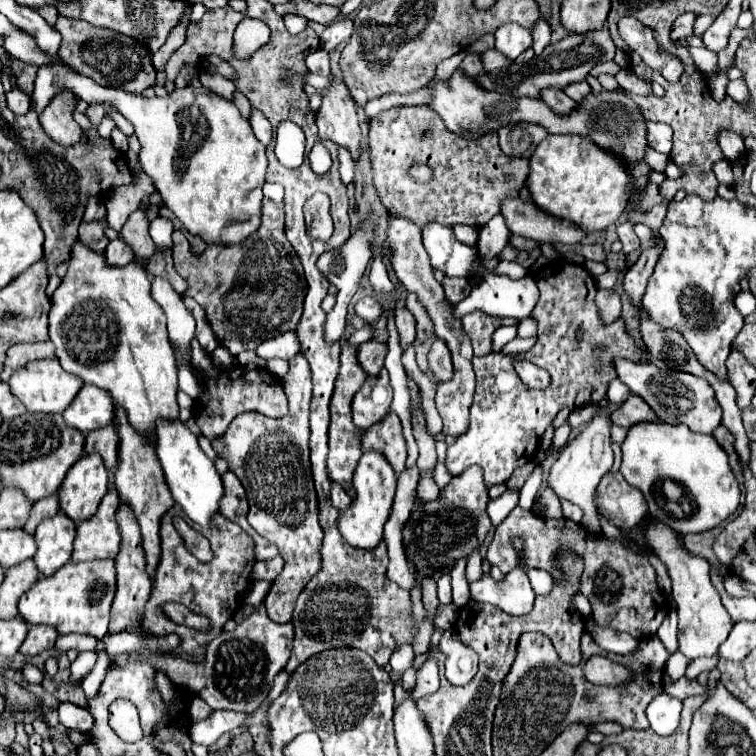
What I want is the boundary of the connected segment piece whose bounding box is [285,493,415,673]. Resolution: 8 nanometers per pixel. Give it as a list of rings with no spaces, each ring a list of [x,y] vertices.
[[[319,493],[319,523],[325,531],[321,557],[323,567],[297,599],[293,613],[295,641],[287,671],[293,673],[311,655],[335,649],[335,647],[357,647],[369,653],[379,667],[389,663],[389,655],[403,641],[411,643],[415,627],[411,619],[411,597],[409,591],[401,589],[387,577],[387,547],[381,541],[373,551],[357,551],[345,543],[343,535],[337,531],[337,509],[331,505],[329,493]]]

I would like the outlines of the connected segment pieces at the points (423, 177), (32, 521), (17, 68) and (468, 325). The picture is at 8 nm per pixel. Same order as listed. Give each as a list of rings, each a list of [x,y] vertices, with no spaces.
[[[415,163],[411,169],[409,169],[409,175],[415,183],[429,183],[431,179],[431,169],[425,167],[423,163]]]
[[[49,495],[47,499],[41,499],[41,501],[33,503],[29,521],[27,521],[27,525],[25,525],[25,531],[27,531],[27,533],[35,533],[37,525],[39,525],[43,519],[53,517],[53,515],[57,515],[57,513],[59,513],[59,499],[57,499],[57,495]]]
[[[11,59],[11,63],[13,63],[13,73],[15,73],[15,79],[17,79],[17,87],[31,95],[37,67],[35,67],[35,65],[25,65],[25,63],[13,61],[13,59]]]
[[[469,313],[461,318],[465,333],[473,343],[475,355],[491,353],[491,335],[501,325],[517,325],[515,319],[489,317],[485,313]]]

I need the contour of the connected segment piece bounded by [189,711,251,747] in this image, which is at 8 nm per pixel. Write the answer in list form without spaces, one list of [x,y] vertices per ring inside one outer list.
[[[213,711],[207,719],[191,725],[189,735],[195,743],[209,747],[219,739],[219,735],[239,729],[247,721],[249,715],[251,713],[245,713],[245,711],[237,711],[237,713],[235,711]]]

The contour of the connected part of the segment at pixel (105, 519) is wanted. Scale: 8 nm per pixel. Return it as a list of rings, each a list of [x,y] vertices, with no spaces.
[[[109,489],[97,509],[97,513],[87,519],[87,521],[81,521],[77,523],[77,537],[75,537],[75,543],[73,543],[73,561],[79,563],[79,561],[93,561],[93,559],[115,559],[117,557],[117,551],[119,551],[119,545],[121,545],[121,531],[119,531],[119,525],[117,525],[117,519],[115,519],[115,511],[119,509],[119,491],[117,489]]]

